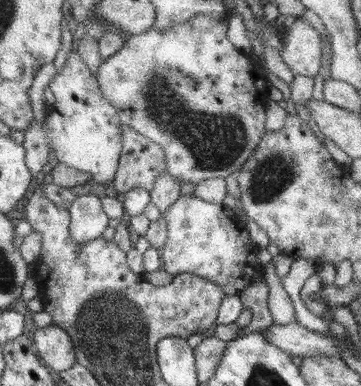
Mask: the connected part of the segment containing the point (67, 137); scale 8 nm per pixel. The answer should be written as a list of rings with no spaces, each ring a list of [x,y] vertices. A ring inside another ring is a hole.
[[[76,49],[68,55],[64,66],[49,82],[48,88],[55,96],[55,105],[47,106],[46,118],[40,123],[35,119],[24,132],[25,163],[35,176],[48,165],[50,150],[58,162],[92,175],[92,182],[108,184],[115,177],[123,140],[121,121],[116,108],[104,98],[95,75],[80,58]]]

